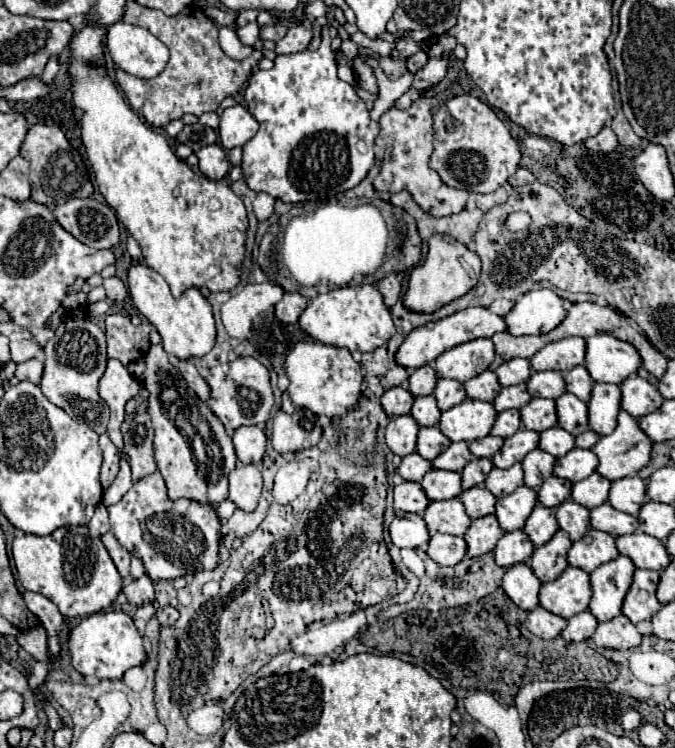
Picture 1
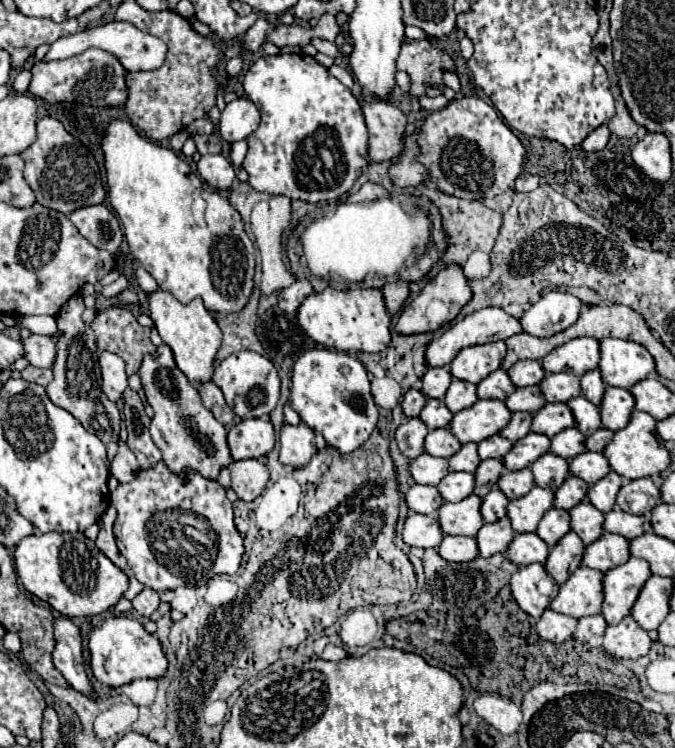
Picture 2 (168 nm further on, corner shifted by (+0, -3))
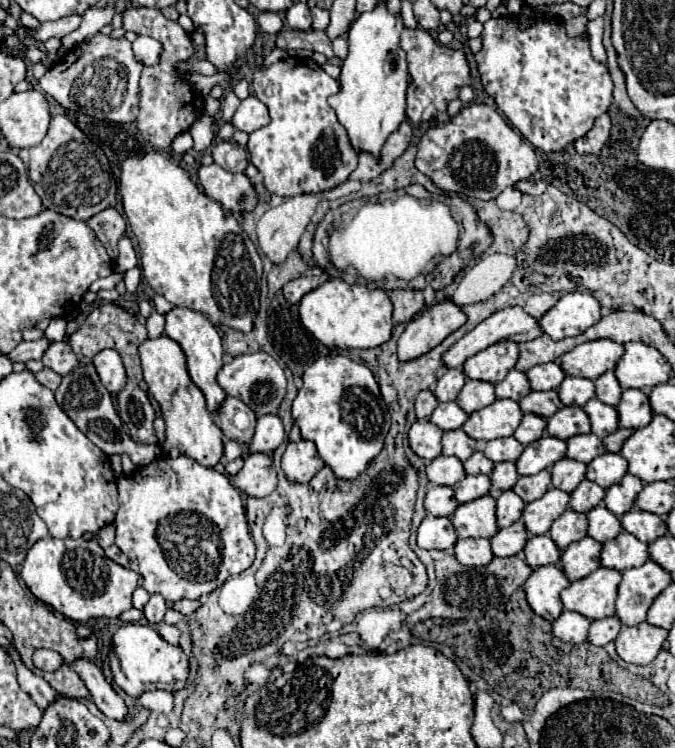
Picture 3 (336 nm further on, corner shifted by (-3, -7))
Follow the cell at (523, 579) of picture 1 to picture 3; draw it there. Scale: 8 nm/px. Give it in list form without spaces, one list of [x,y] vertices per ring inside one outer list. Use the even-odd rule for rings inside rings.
[[[558,565],[538,567],[526,581],[526,597],[534,613],[540,617],[554,621],[560,617],[564,605],[560,601],[560,591],[570,585],[564,571]]]

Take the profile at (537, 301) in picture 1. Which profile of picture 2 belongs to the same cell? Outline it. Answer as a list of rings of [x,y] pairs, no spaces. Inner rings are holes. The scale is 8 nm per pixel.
[[[549,291],[523,313],[519,323],[529,335],[553,337],[577,321],[581,305],[583,303],[569,293]]]

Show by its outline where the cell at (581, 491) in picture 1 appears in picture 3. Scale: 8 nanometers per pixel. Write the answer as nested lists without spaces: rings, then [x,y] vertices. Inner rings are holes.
[[[626,473],[624,479],[612,487],[606,489],[606,497],[604,497],[604,505],[618,517],[622,517],[626,511],[630,511],[634,507],[636,495],[644,489],[644,483],[640,479],[636,479],[634,475]]]

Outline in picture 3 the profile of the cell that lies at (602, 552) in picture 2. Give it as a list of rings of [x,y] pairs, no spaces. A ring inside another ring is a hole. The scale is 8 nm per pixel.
[[[626,531],[620,533],[616,539],[604,543],[602,549],[602,567],[610,567],[618,571],[640,567],[648,559],[650,559],[648,545]]]

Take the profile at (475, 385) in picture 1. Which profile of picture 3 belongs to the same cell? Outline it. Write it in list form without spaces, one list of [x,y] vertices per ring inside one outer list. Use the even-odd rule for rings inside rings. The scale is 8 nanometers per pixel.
[[[512,369],[504,381],[496,383],[496,397],[498,399],[514,399],[514,401],[520,401],[524,399],[524,395],[528,395],[532,389],[530,389],[530,383],[528,383],[528,377],[524,371],[516,371]]]

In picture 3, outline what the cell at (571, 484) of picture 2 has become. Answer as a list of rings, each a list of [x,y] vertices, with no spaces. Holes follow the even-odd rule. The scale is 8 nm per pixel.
[[[584,479],[576,487],[576,491],[572,491],[572,495],[570,495],[572,497],[570,499],[570,509],[580,511],[580,513],[588,513],[592,507],[596,507],[596,505],[602,503],[604,495],[606,495],[604,487],[596,485],[596,483],[588,481],[588,479]]]

